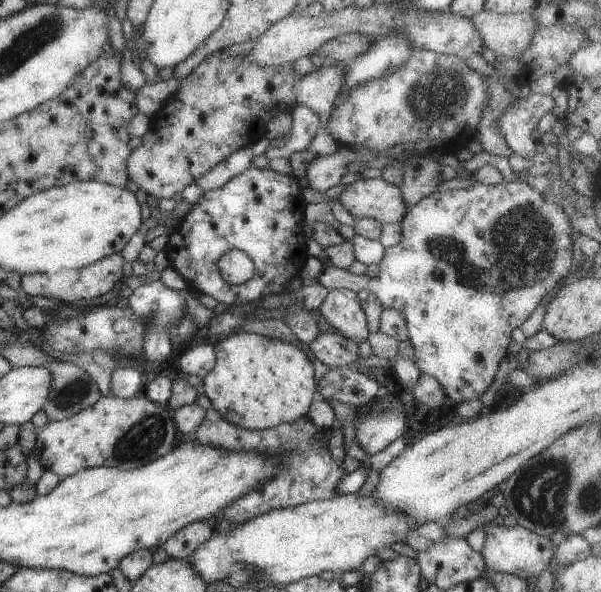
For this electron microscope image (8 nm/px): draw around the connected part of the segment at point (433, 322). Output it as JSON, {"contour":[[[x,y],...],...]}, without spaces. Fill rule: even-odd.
{"contour":[[[522,179],[512,182],[501,180],[492,185],[476,182],[465,189],[454,188],[443,192],[430,193],[414,203],[413,207],[408,208],[401,222],[401,239],[399,239],[399,243],[384,248],[376,277],[352,274],[347,270],[330,266],[320,270],[316,275],[316,282],[321,290],[327,291],[334,289],[348,289],[353,293],[359,293],[363,290],[371,291],[379,299],[382,307],[391,307],[391,309],[398,310],[405,319],[408,339],[413,347],[413,355],[410,357],[413,363],[415,363],[420,373],[433,376],[446,397],[455,401],[456,404],[460,404],[481,397],[482,393],[491,385],[501,359],[503,359],[503,356],[507,357],[507,344],[512,340],[510,338],[511,331],[515,327],[519,327],[531,315],[539,301],[559,283],[560,279],[568,276],[571,271],[571,248],[573,243],[571,233],[569,218],[561,210],[561,207],[543,199],[534,187],[527,185]]]}

